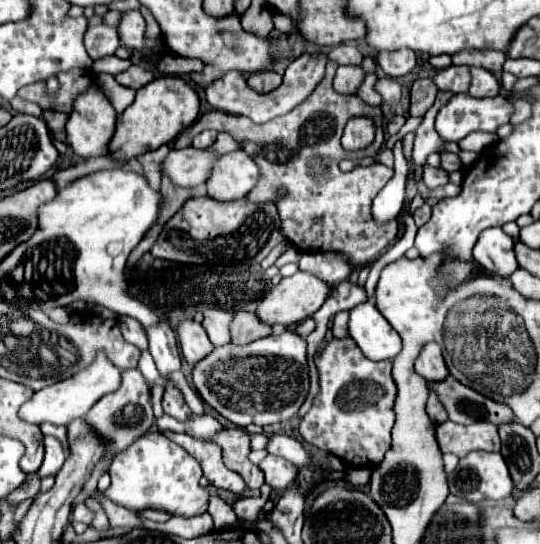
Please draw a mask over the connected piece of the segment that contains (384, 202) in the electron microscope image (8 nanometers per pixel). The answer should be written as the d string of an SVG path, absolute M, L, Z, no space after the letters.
M401 139L395 143L393 155L395 155L395 175L373 199L373 219L377 223L389 223L393 219L399 219L399 213L405 203L405 183L407 183L409 165L403 155Z

